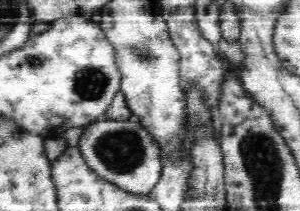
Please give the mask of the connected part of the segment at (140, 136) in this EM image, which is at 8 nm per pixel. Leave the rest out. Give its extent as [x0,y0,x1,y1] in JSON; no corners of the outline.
[80,118,163,194]

